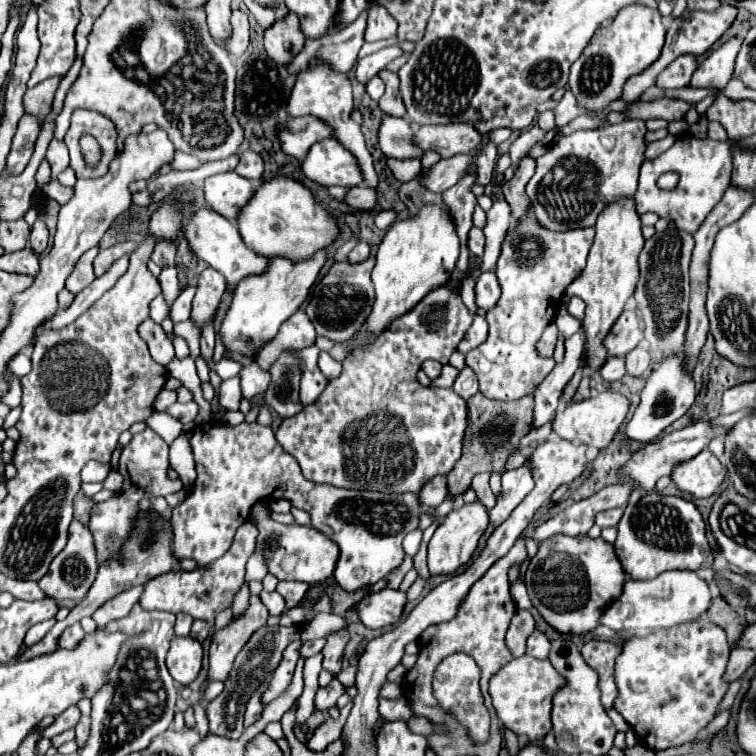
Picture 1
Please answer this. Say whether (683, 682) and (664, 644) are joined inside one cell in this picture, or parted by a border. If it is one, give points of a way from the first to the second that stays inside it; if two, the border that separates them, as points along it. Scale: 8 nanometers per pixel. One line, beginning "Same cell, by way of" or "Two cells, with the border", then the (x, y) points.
Same cell, by way of (680, 661)

